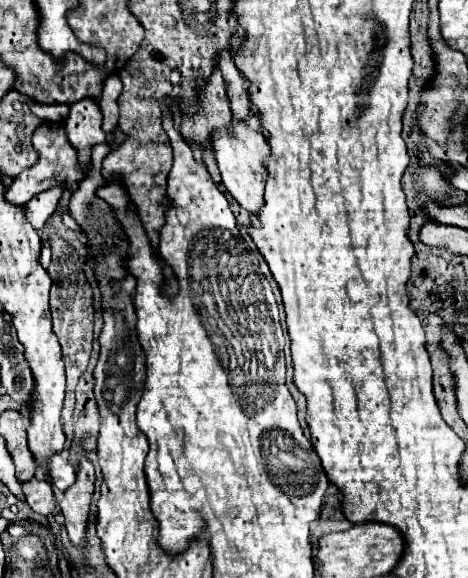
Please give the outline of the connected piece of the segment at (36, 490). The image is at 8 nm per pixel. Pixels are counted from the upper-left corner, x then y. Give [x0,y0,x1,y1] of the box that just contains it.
[23,477,59,517]

